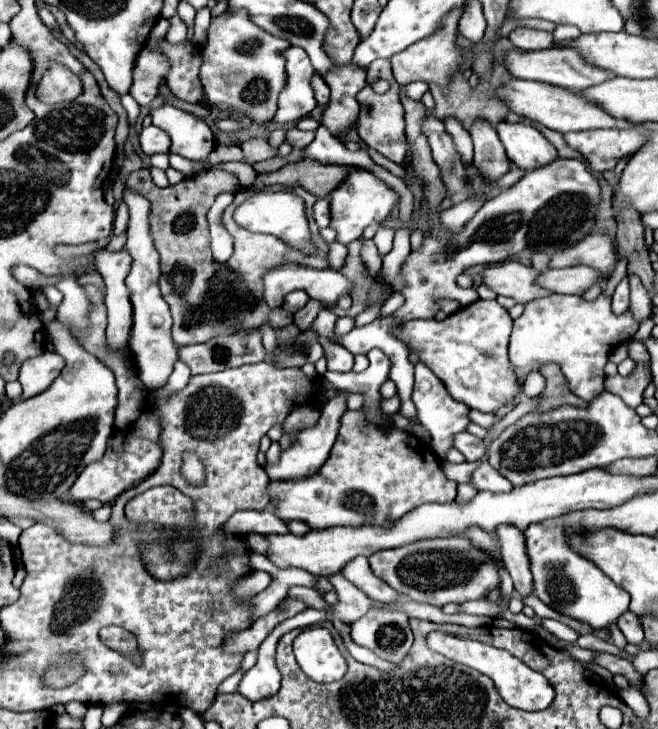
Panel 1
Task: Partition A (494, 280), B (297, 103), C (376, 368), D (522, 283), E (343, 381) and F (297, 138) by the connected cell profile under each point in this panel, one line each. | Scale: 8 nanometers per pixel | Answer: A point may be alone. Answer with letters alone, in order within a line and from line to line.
A D
B
C E
F

